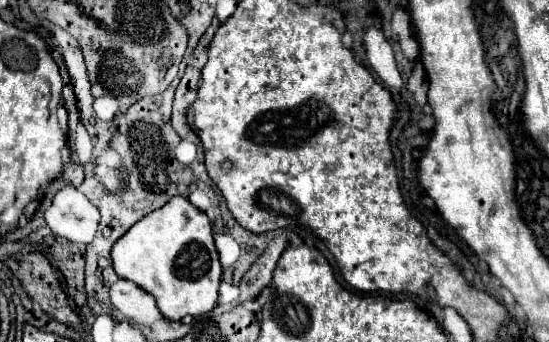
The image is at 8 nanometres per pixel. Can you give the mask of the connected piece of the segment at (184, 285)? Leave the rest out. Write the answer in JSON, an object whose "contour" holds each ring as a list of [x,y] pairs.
{"contour":[[[184,197],[170,199],[162,209],[150,213],[150,217],[142,217],[138,225],[132,225],[132,229],[116,241],[112,249],[112,265],[118,277],[134,281],[146,293],[150,293],[156,299],[160,313],[170,321],[182,321],[186,315],[202,315],[216,307],[222,267],[212,239],[212,225],[206,213],[196,209]]]}

